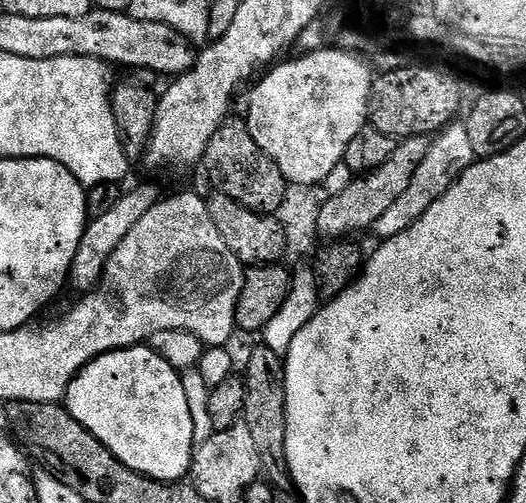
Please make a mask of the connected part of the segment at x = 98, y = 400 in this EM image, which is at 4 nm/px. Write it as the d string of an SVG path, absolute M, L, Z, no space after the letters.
M148 345L110 351L101 356L99 366L101 379L82 378L67 389L63 405L71 417L87 428L114 457L123 461L123 465L164 483L182 482L193 470L195 450L191 409L187 406L187 393L183 393L182 372L167 365L167 361L163 361L163 357Z

